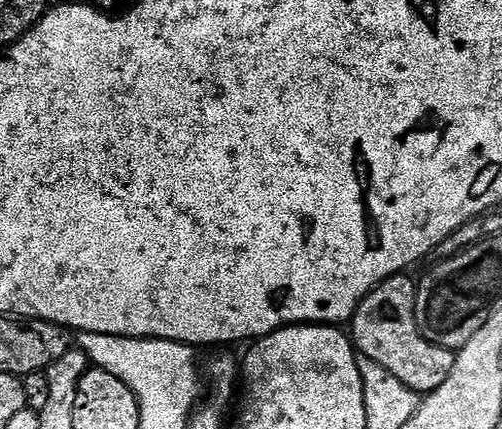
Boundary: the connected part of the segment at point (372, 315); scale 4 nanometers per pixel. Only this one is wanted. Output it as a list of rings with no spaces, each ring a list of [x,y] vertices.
[[[406,274],[392,276],[366,295],[359,304],[358,311],[354,313],[352,340],[366,360],[384,366],[384,370],[400,378],[400,382],[404,382],[404,386],[408,386],[413,392],[429,394],[445,382],[448,374],[452,374],[455,353],[422,337],[414,309],[418,284],[408,277]]]

